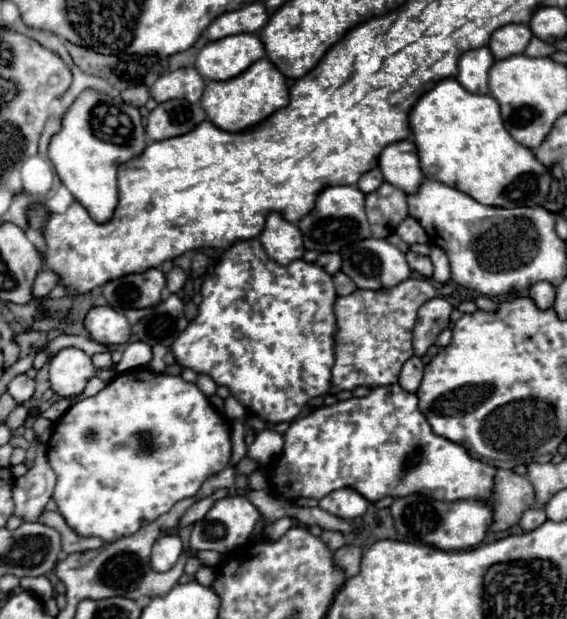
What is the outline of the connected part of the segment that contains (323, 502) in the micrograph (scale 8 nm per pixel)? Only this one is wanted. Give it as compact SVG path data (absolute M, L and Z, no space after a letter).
M338 489L320 499L320 509L342 519L358 519L366 513L368 501L354 489Z

